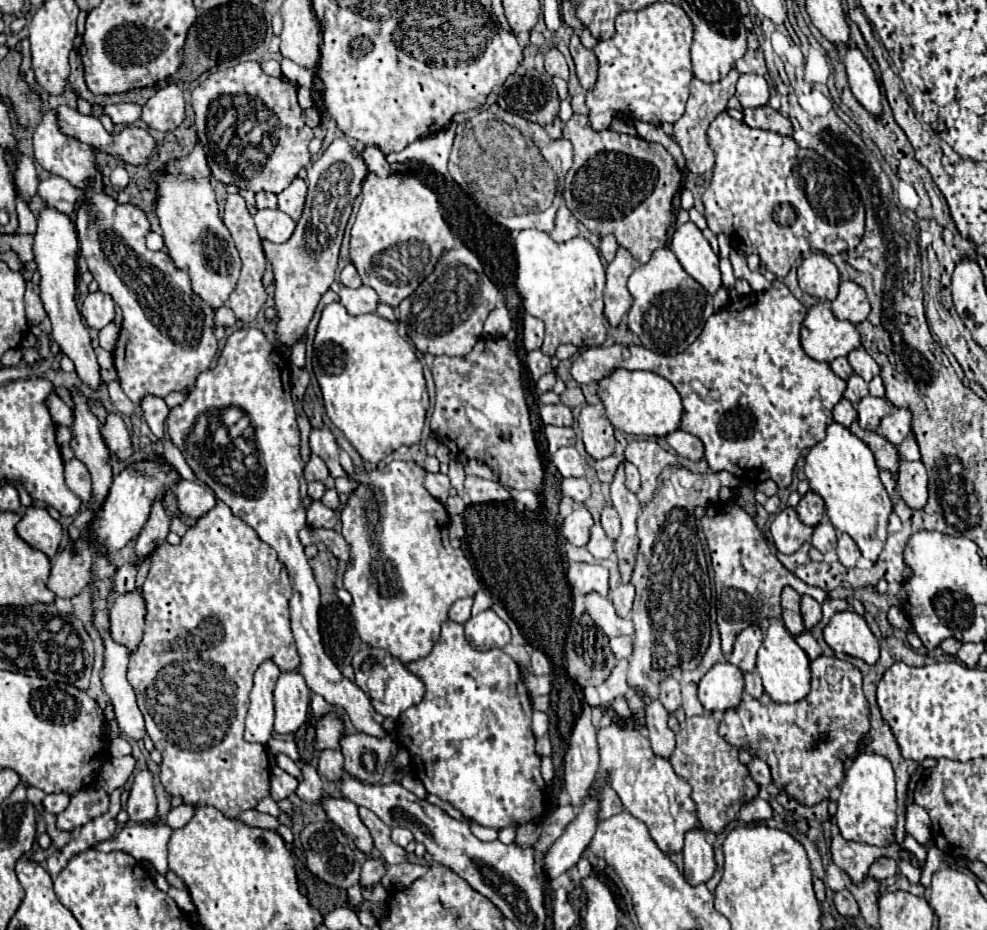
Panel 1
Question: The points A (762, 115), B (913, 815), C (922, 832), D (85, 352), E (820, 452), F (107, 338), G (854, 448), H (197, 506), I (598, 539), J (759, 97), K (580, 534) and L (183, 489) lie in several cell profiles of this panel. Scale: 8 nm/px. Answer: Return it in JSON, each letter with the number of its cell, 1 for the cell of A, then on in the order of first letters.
{"A":1,"B":2,"C":2,"D":3,"E":4,"F":5,"G":4,"H":6,"I":7,"J":8,"K":9,"L":6}

